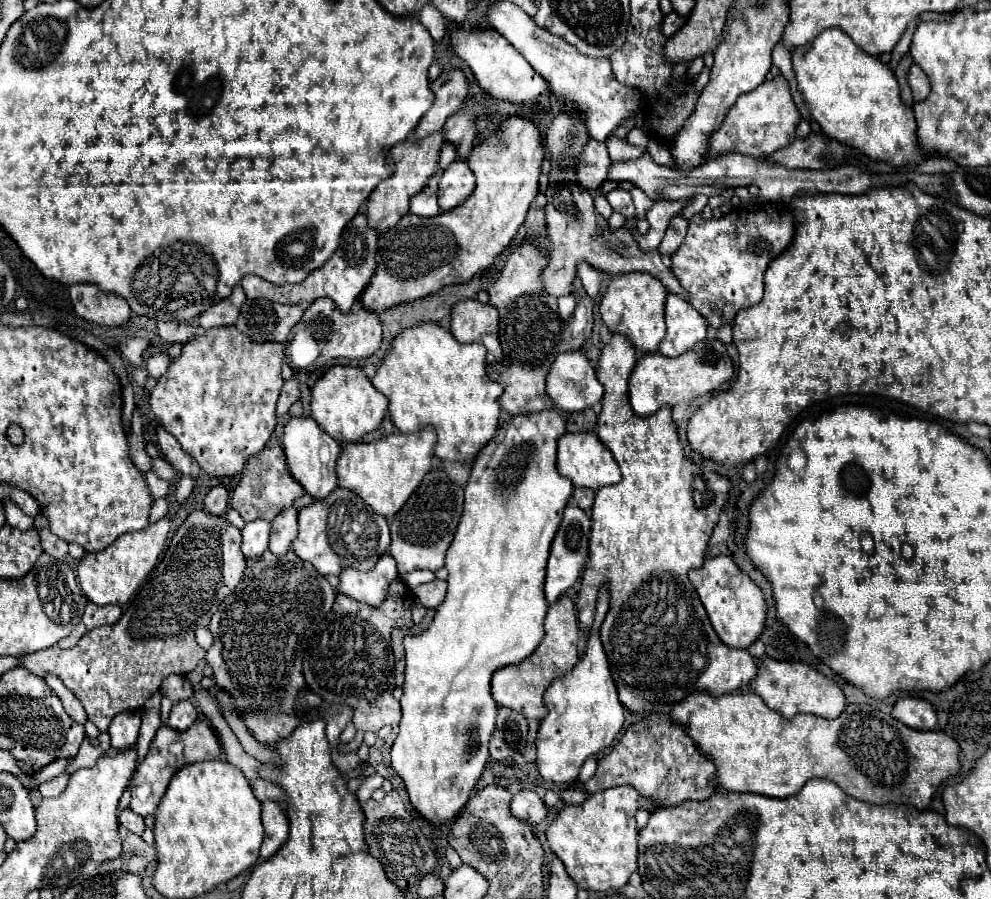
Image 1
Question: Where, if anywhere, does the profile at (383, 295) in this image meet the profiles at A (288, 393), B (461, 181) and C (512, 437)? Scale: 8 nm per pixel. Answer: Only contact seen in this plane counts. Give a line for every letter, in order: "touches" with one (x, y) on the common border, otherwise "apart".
A: apart
B: touches (471, 191)
C: apart

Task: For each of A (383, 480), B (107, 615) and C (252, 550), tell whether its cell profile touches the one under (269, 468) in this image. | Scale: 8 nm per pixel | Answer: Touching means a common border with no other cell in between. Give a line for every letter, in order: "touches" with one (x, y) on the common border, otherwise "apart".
A: apart
B: apart
C: touches (259, 518)

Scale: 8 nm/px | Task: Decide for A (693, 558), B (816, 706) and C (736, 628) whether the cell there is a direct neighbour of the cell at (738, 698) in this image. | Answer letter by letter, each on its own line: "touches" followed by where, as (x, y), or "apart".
A: touches (707, 692)
B: touches (794, 714)
C: apart

